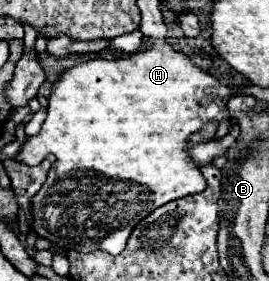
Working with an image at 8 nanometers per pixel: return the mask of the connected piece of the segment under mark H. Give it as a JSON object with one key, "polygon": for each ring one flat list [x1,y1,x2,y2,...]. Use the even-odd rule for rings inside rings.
{"polygon":[[156,39,150,49,118,61,90,59,64,71,48,97,48,117,42,123,40,133,28,137,16,155,16,159,22,159,26,165,38,165,48,153,56,155,48,181,32,203,32,229,66,251,78,249,88,253,102,249,110,255,118,255,126,247,132,227,156,207,204,191,206,179,200,169,224,155,240,135,238,125,226,117,226,107,220,103,216,105,220,85,224,83,194,65,188,55,174,51,166,39],[222,121,230,123,226,137,188,147,190,135,200,131,206,123]]}

